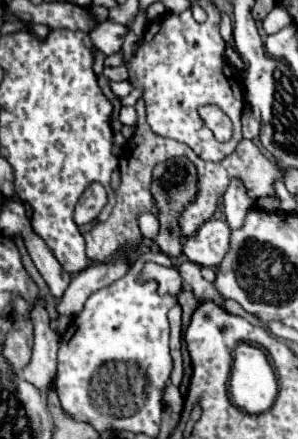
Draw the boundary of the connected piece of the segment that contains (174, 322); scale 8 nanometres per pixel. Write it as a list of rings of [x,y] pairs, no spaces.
[[[173,307],[169,311],[169,325],[171,325],[171,351],[181,351],[181,307]]]

